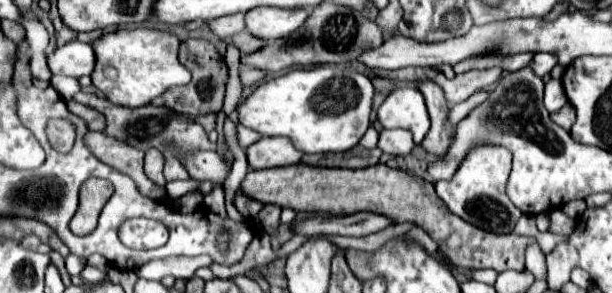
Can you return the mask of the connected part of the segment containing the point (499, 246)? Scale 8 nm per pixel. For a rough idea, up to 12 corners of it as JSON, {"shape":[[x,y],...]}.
{"shape":[[384,163],[248,171],[240,191],[298,213],[384,213],[460,267],[524,269],[530,237],[452,215]]}

